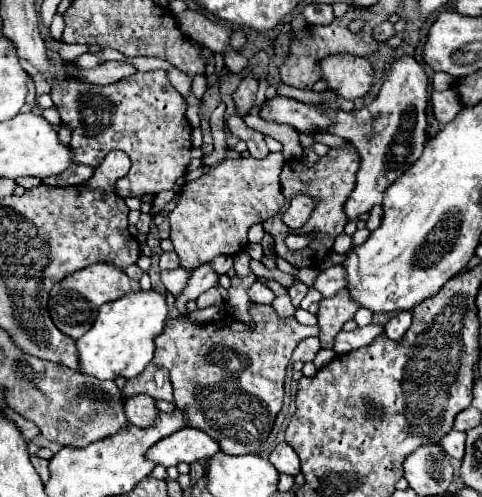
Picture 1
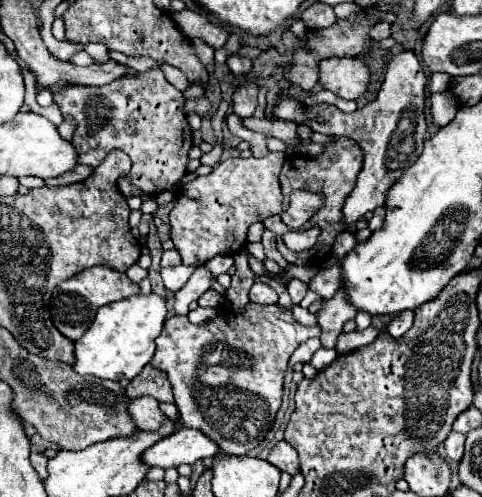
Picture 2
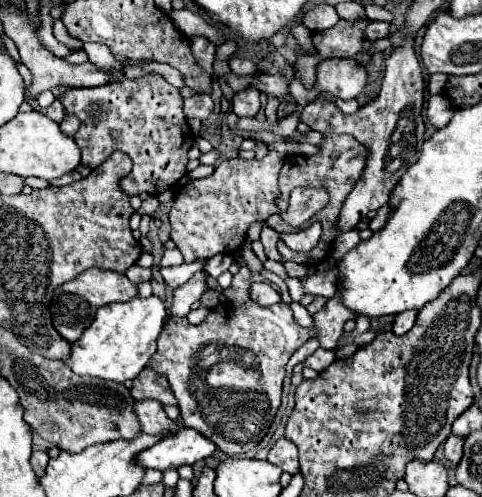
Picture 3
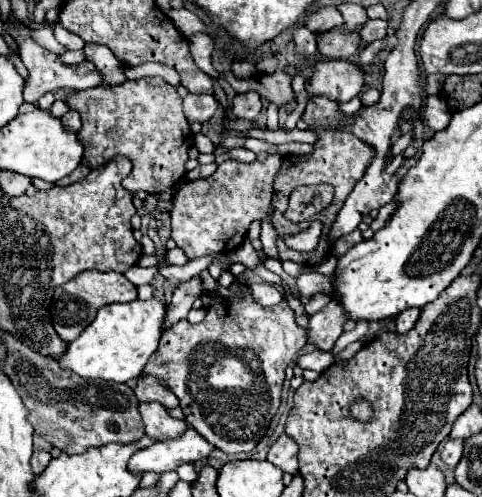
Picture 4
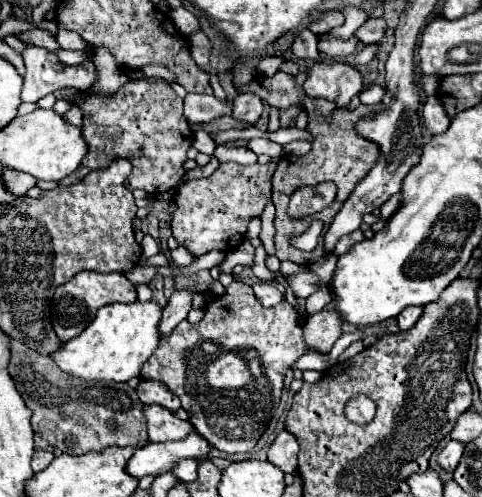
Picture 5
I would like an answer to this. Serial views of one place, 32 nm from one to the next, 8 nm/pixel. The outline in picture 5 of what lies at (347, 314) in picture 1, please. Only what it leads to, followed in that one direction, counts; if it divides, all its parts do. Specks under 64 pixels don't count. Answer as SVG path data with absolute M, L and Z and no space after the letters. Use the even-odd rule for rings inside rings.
M332 302L324 306L318 314L308 316L304 324L306 346L324 354L332 350L340 334L342 334L342 320L340 320L340 312L336 312L336 306Z

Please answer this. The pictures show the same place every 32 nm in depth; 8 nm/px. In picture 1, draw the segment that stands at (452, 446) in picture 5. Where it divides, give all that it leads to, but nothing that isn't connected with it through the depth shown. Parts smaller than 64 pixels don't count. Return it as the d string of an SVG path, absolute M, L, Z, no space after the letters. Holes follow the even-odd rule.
M452 428L448 432L448 436L444 436L444 440L440 440L440 444L442 444L442 448L446 450L448 456L462 460L462 456L464 456L464 440L466 440L466 434L464 432L456 432Z

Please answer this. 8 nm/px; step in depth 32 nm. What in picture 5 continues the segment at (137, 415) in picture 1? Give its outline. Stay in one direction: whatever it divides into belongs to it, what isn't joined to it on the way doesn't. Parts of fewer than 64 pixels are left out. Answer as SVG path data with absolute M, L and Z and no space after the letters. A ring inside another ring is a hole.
M160 404L144 406L144 418L148 424L148 438L152 442L182 440L194 430L190 422L176 418L170 410L162 408Z

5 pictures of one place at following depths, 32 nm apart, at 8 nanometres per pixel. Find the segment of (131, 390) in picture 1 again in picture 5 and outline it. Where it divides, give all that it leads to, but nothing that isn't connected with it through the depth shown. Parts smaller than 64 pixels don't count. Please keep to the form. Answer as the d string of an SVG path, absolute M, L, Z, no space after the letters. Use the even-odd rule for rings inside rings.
M140 378L140 384L136 388L138 392L138 398L142 404L160 404L168 410L178 410L180 408L180 402L178 402L178 396L172 394L162 382L158 380L144 380Z

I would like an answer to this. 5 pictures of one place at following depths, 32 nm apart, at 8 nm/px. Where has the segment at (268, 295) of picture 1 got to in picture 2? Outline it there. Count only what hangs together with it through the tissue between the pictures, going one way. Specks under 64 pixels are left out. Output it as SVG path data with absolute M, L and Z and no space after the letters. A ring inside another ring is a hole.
M254 282L254 286L250 288L250 302L258 302L258 304L276 304L278 294L264 282Z

